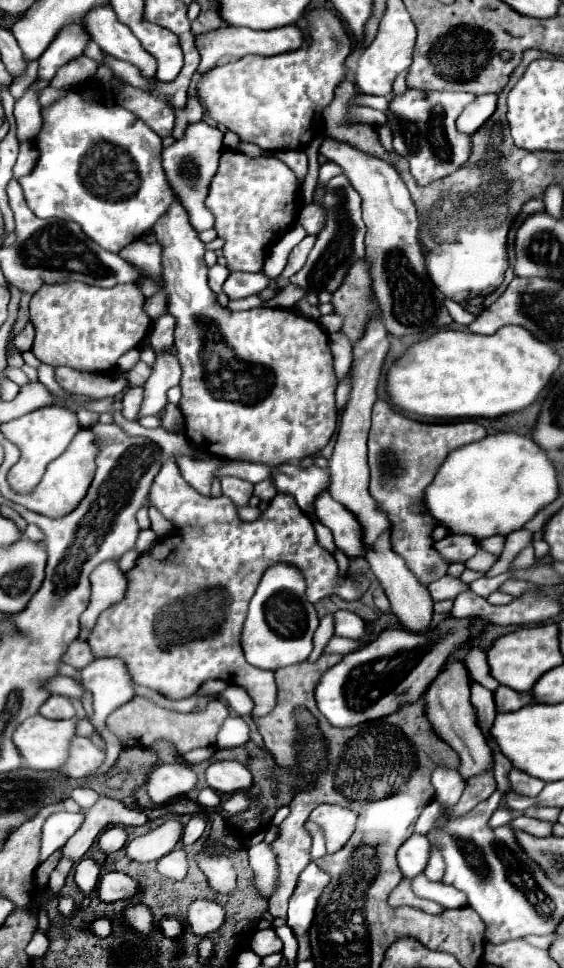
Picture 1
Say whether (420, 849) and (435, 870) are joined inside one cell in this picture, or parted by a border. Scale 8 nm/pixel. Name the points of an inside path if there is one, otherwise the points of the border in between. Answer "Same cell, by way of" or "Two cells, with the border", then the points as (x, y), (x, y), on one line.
Two cells, with the border (423, 874), (423, 872), (426, 870), (432, 847)

